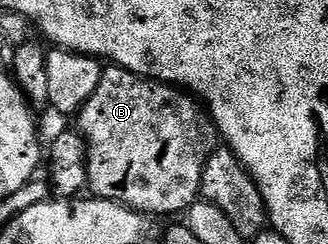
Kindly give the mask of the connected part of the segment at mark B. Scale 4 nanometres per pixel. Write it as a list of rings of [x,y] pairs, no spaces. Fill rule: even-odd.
[[[107,64],[103,68],[100,87],[96,87],[92,99],[88,99],[88,103],[82,108],[81,113],[77,114],[76,121],[79,121],[77,124],[80,126],[80,132],[86,138],[86,154],[88,155],[86,166],[88,167],[88,179],[90,180],[89,192],[99,200],[115,201],[118,204],[126,205],[130,209],[136,210],[138,213],[143,213],[156,219],[168,215],[178,214],[179,216],[194,205],[201,194],[204,167],[220,141],[218,126],[215,125],[214,118],[189,92],[172,85],[165,85],[163,81],[151,81],[149,77],[141,77],[132,71],[120,68],[119,65]]]

